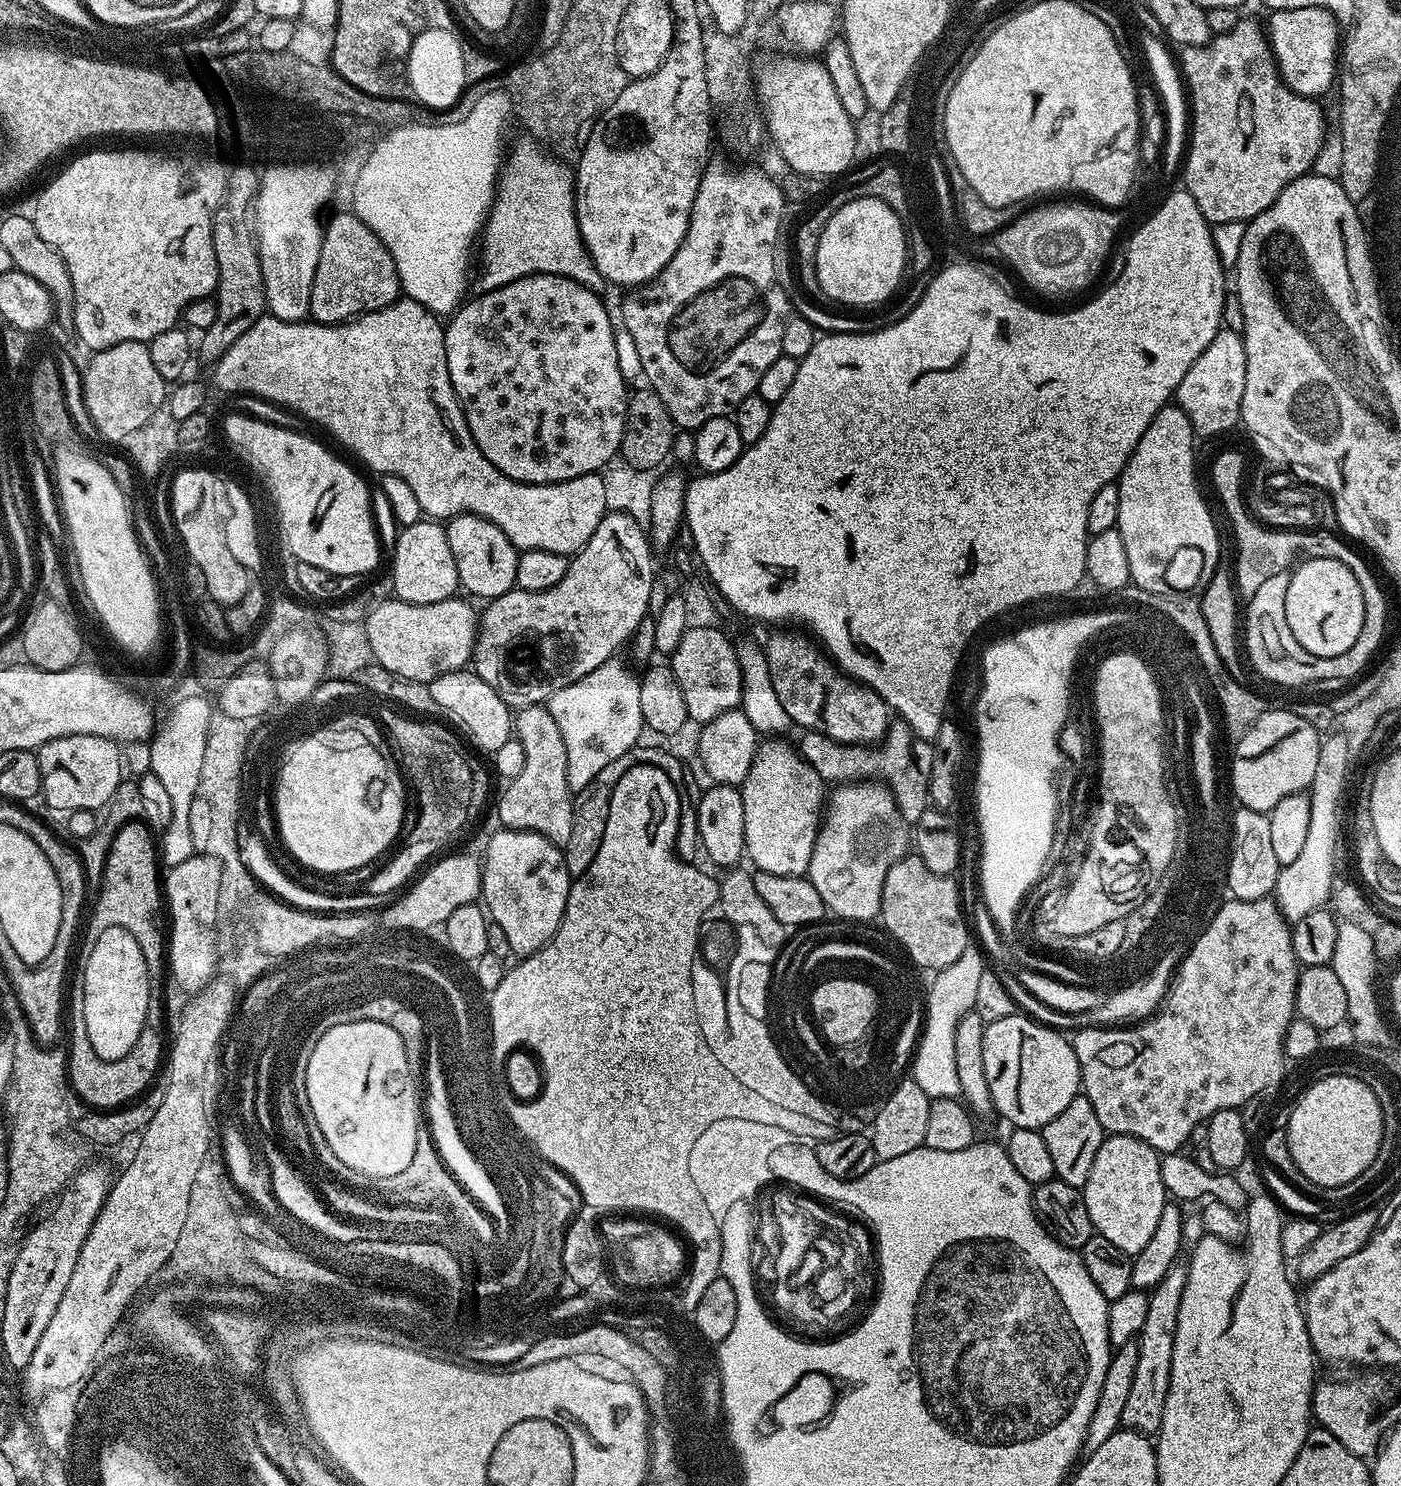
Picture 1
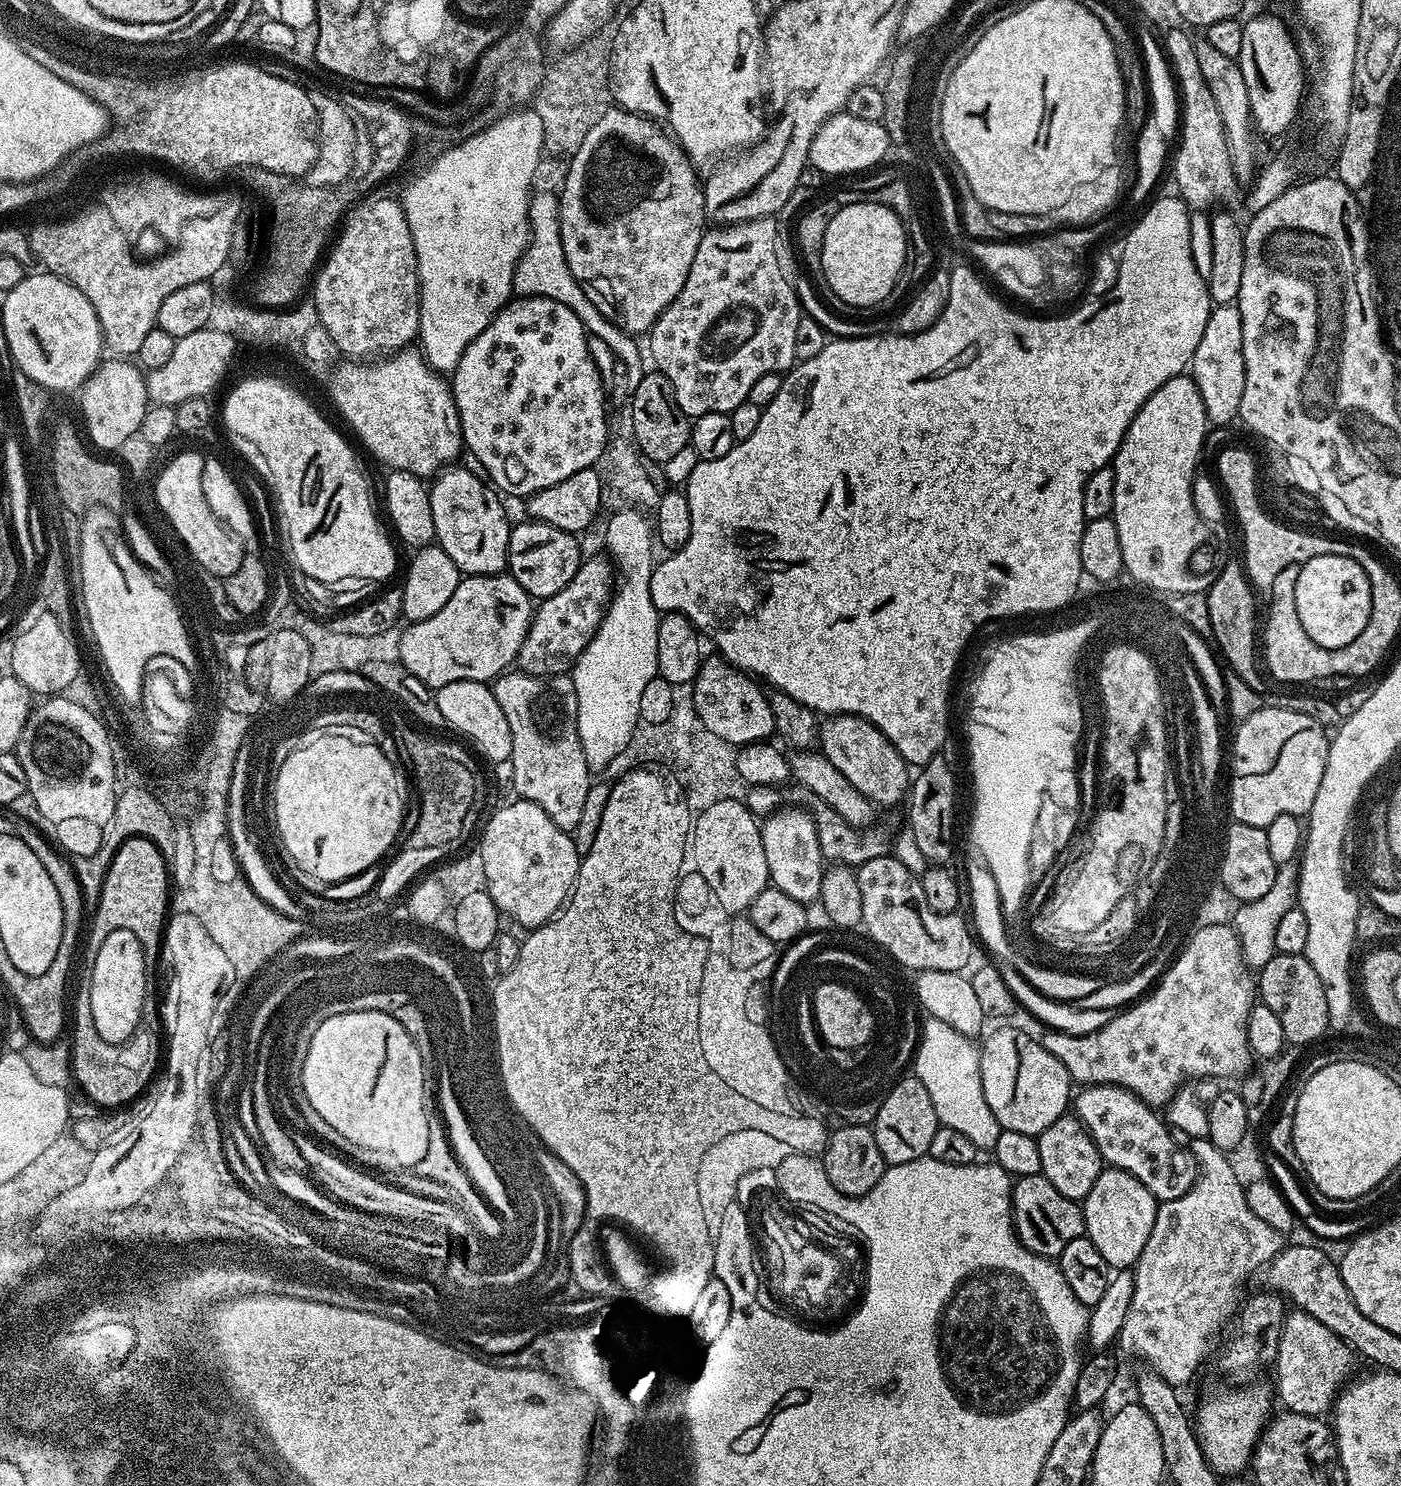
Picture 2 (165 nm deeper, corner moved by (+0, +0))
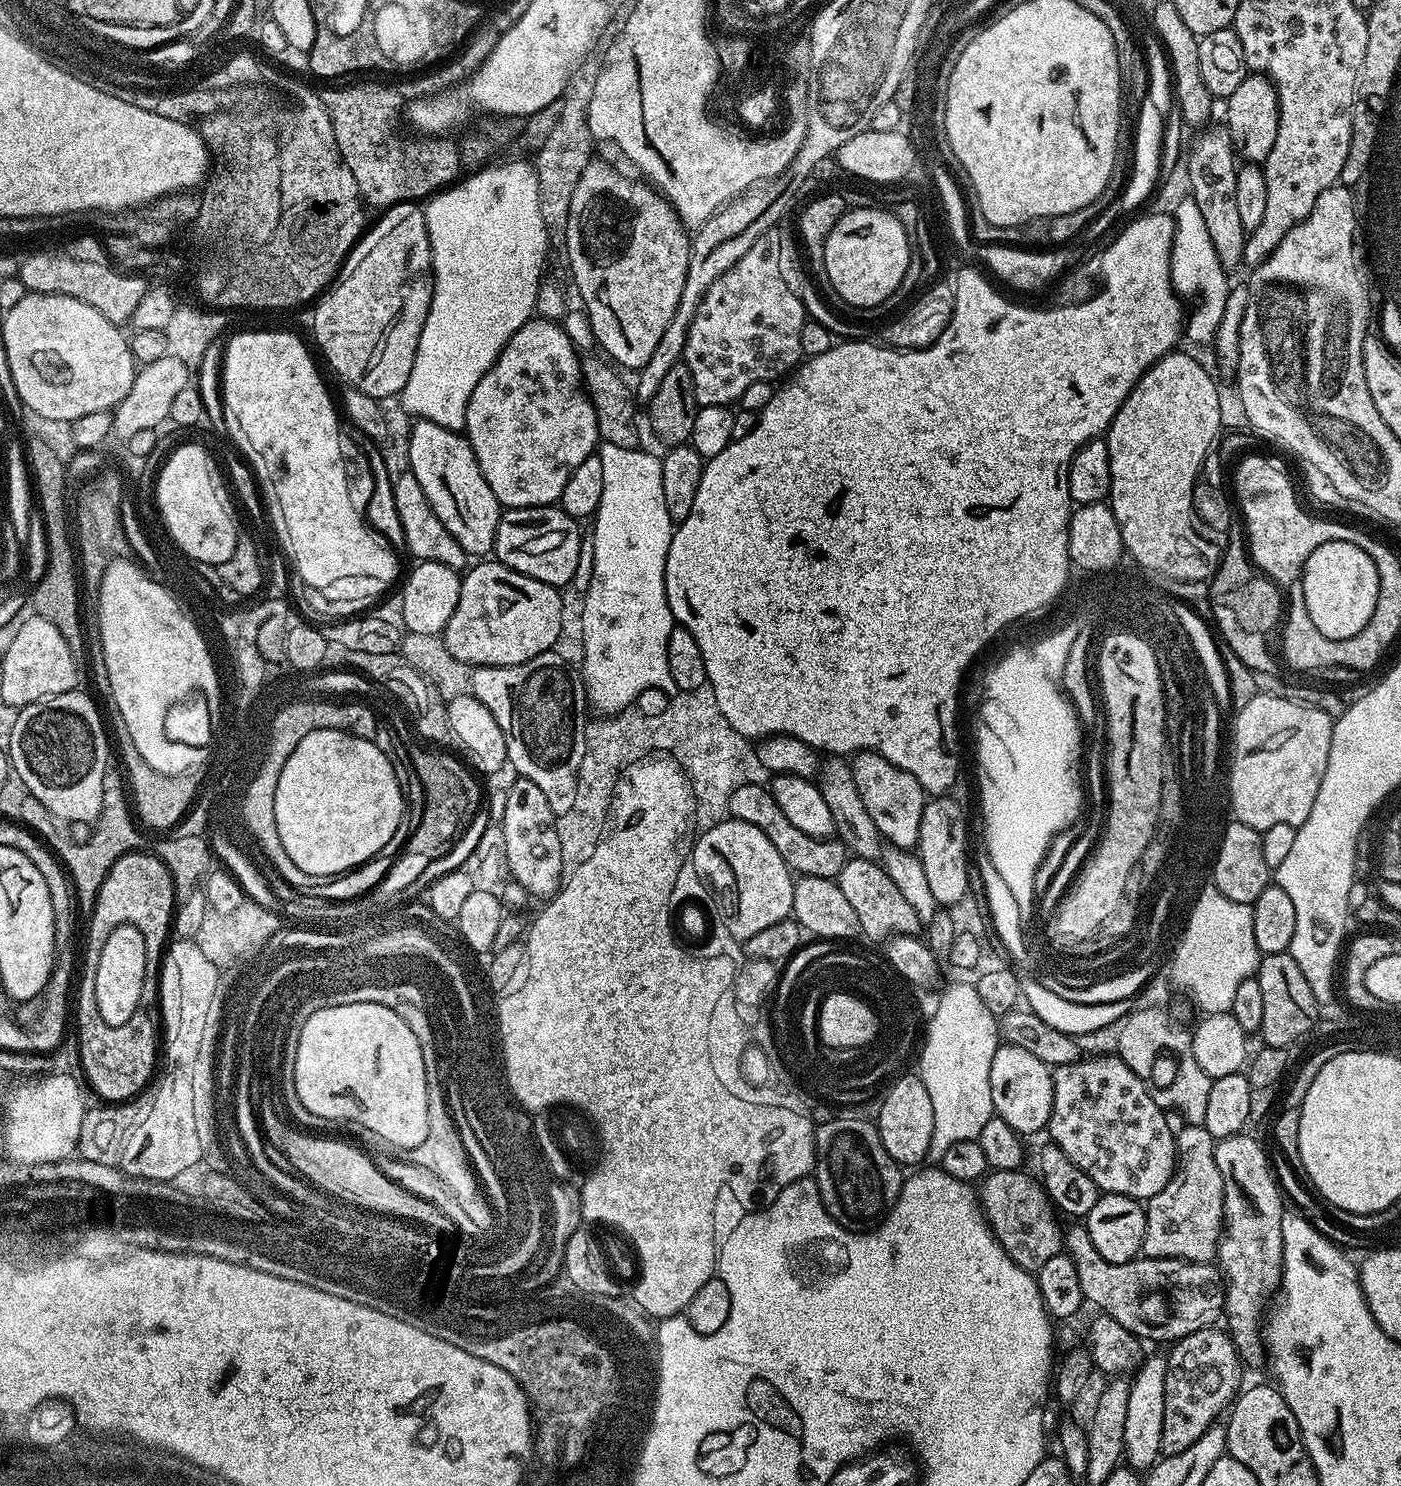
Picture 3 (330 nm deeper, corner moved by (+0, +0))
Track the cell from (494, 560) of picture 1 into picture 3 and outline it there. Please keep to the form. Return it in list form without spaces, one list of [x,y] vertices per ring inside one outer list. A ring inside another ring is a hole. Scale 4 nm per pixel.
[[[416,420],[411,425],[409,434],[409,469],[422,485],[434,514],[438,514],[442,526],[446,526],[446,530],[454,534],[458,546],[462,546],[462,550],[466,550],[469,557],[487,557],[493,551],[496,542],[502,505],[498,502],[498,498],[494,498],[494,490],[490,490],[482,474],[478,466],[478,458],[472,447],[468,445],[467,435],[451,432],[429,420]]]

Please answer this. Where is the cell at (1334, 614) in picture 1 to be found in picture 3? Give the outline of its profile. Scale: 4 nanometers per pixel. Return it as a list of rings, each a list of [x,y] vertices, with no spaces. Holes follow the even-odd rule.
[[[1341,540],[1318,546],[1318,550],[1306,558],[1304,575],[1299,581],[1306,610],[1310,610],[1310,622],[1314,622],[1326,638],[1335,640],[1354,638],[1369,622],[1378,602],[1378,582],[1378,570],[1362,546]]]

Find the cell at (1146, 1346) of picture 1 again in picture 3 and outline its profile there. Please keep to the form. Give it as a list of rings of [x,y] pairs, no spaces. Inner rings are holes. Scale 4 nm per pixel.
[[[1190,1124],[1176,1136],[1178,1163],[1170,1182],[1146,1202],[1144,1256],[1171,1256],[1208,1262],[1215,1257],[1224,1230],[1224,1187],[1218,1174],[1216,1141],[1199,1124]]]

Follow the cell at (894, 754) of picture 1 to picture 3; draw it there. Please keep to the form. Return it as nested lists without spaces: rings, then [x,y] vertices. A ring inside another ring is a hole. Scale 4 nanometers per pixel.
[[[764,784],[738,786],[738,790],[734,790],[732,794],[729,817],[733,820],[750,822],[750,826],[758,826],[758,830],[767,832],[770,842],[774,842],[778,854],[782,854],[786,866],[791,868],[793,873],[835,880],[842,870],[846,859],[844,844],[836,838],[815,840],[810,834],[798,830],[790,821],[784,819],[784,815],[780,813],[780,807],[776,804],[776,799]]]

